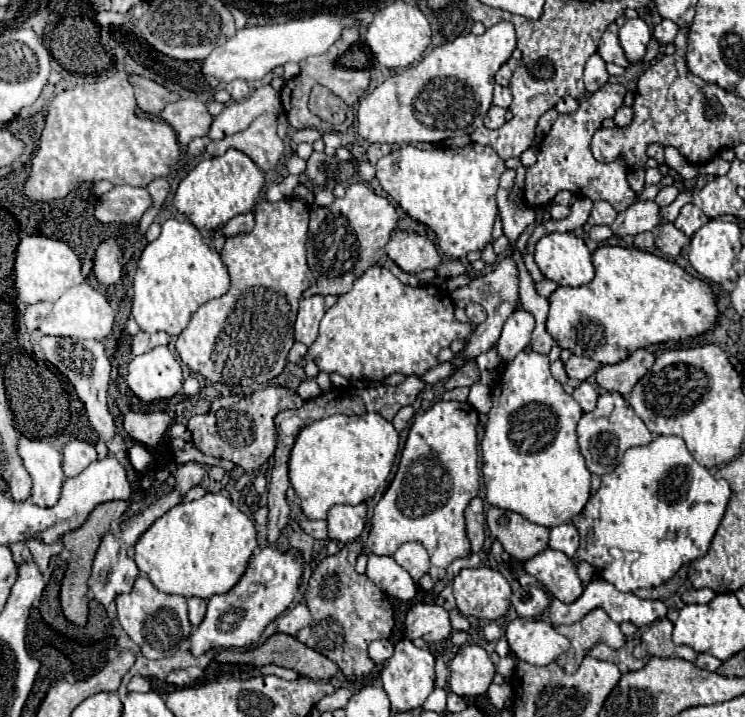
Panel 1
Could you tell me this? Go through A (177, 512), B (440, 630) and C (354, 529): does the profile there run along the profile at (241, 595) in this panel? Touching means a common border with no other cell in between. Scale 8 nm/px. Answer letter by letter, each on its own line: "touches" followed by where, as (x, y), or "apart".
A: touches (238, 580)
B: apart
C: apart

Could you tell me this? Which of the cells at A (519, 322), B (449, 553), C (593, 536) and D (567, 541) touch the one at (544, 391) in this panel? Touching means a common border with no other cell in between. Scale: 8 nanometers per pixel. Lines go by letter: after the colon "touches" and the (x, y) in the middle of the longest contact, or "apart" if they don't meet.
A: touches (515, 355)
B: touches (479, 464)
C: touches (583, 508)
D: touches (559, 524)

